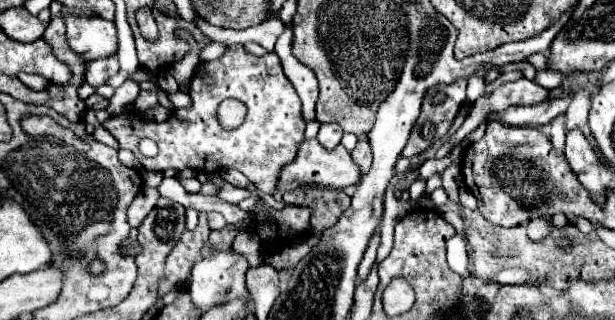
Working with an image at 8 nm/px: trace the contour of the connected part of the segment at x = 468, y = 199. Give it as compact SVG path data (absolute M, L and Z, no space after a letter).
M463 186L459 189L459 201L460 204L466 208L472 210L477 208L477 199L466 186Z

